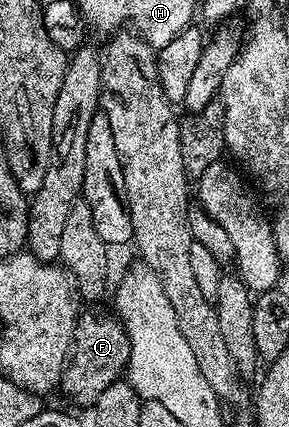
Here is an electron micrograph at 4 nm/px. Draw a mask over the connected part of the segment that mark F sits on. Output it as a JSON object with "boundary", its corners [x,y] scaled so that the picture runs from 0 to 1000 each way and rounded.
{"boundary":[[[294,726],[270,735],[239,848],[211,876],[208,913],[225,913],[225,925],[246,941],[298,958],[332,946],[343,920],[356,920],[370,902],[408,895],[436,876],[446,855],[453,808],[433,766],[415,747],[377,738],[360,738],[349,728]]]}

